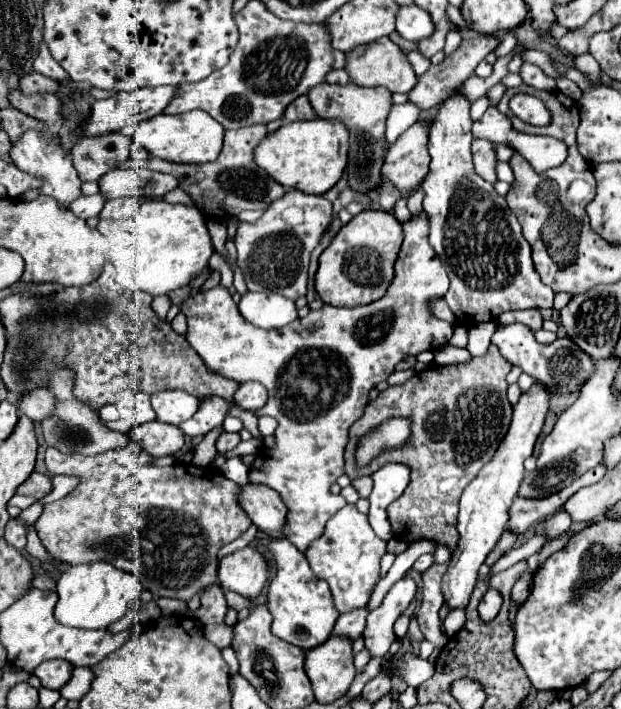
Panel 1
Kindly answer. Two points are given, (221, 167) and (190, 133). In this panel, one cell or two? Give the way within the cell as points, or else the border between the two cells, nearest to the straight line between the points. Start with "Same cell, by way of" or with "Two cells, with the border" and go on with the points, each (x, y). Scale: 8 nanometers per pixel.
Two cells, with the border (150, 156), (159, 157), (159, 159), (165, 159), (165, 161), (172, 161), (173, 163), (184, 164), (203, 164), (214, 161), (220, 155), (226, 130)

